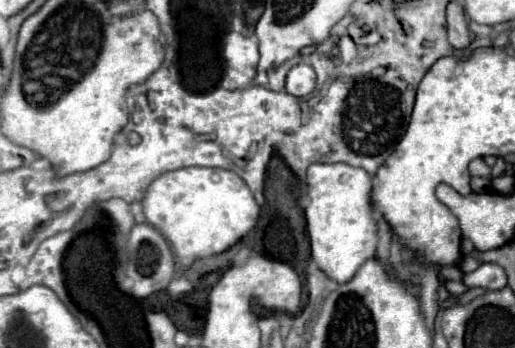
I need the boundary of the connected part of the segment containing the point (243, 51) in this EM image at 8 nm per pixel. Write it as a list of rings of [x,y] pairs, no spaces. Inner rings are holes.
[[[228,32],[222,42],[224,42],[222,52],[224,52],[226,64],[228,64],[230,68],[240,70],[240,72],[246,74],[250,80],[254,80],[256,68],[258,68],[258,60],[260,60],[258,44],[254,42],[254,38],[242,36],[242,34],[238,34],[238,32]]]

